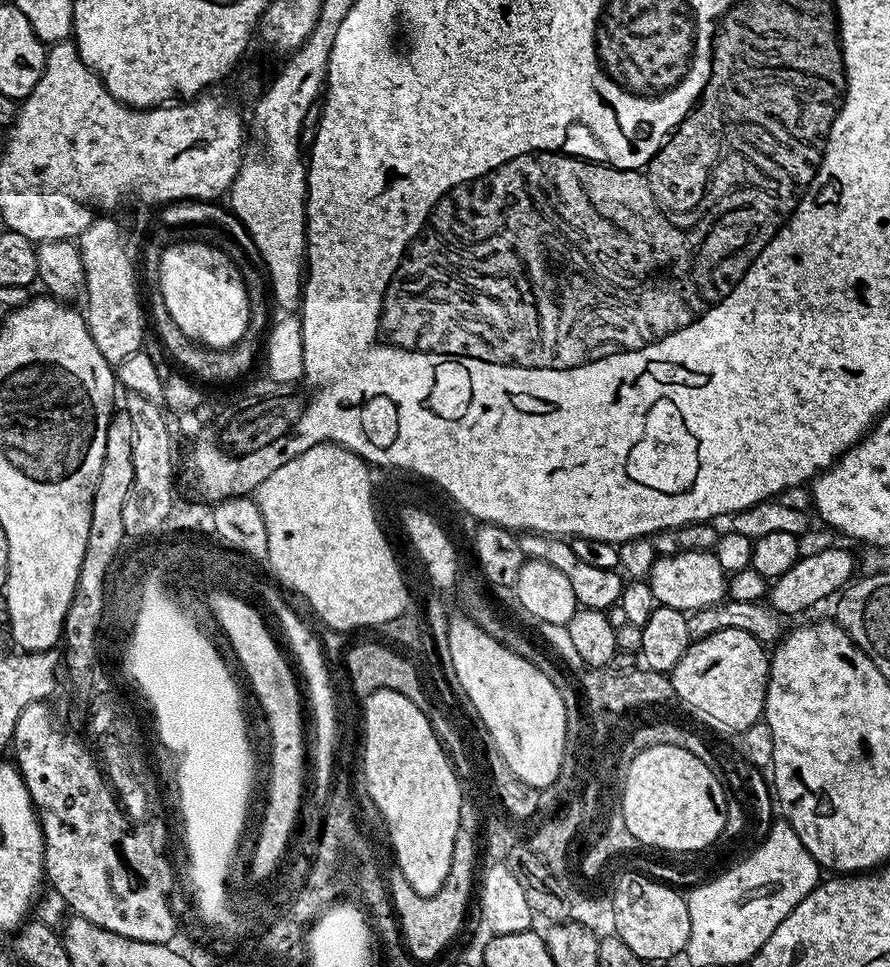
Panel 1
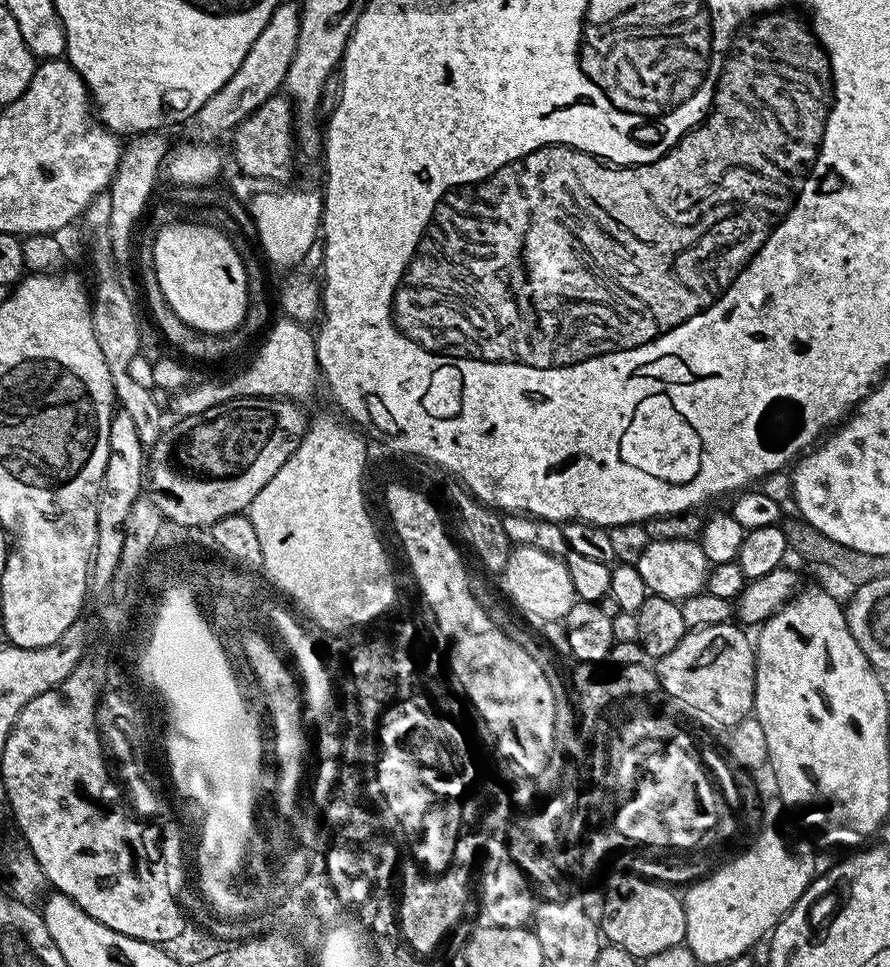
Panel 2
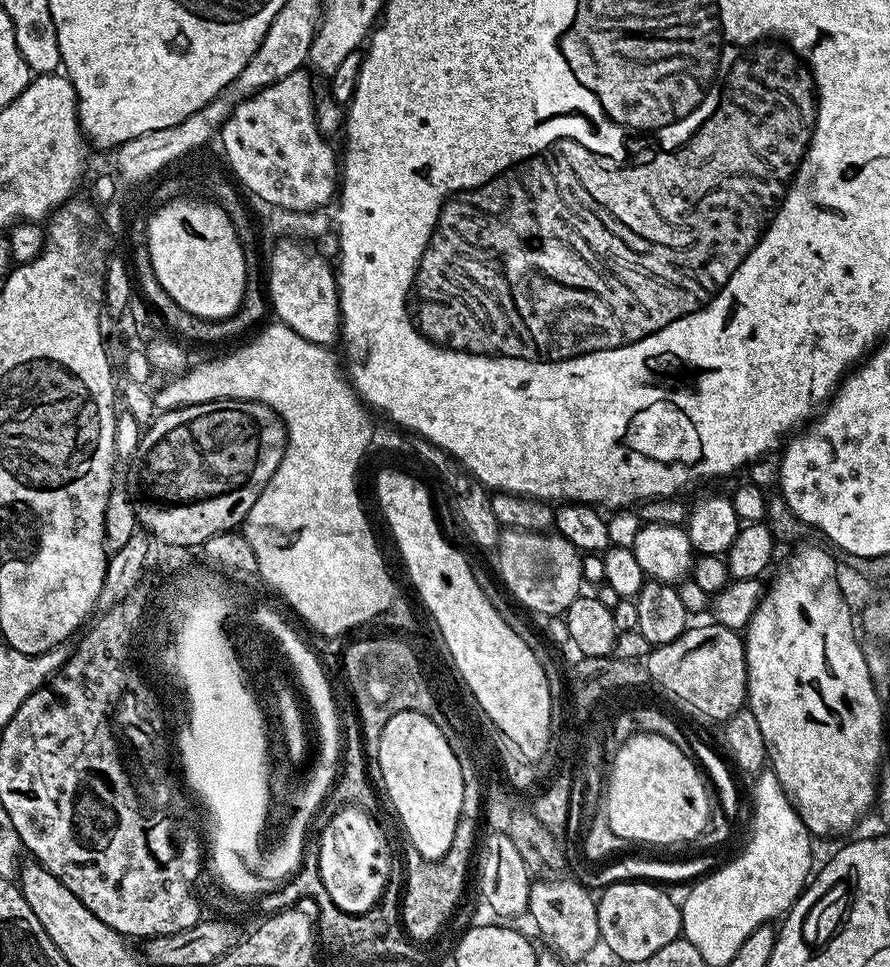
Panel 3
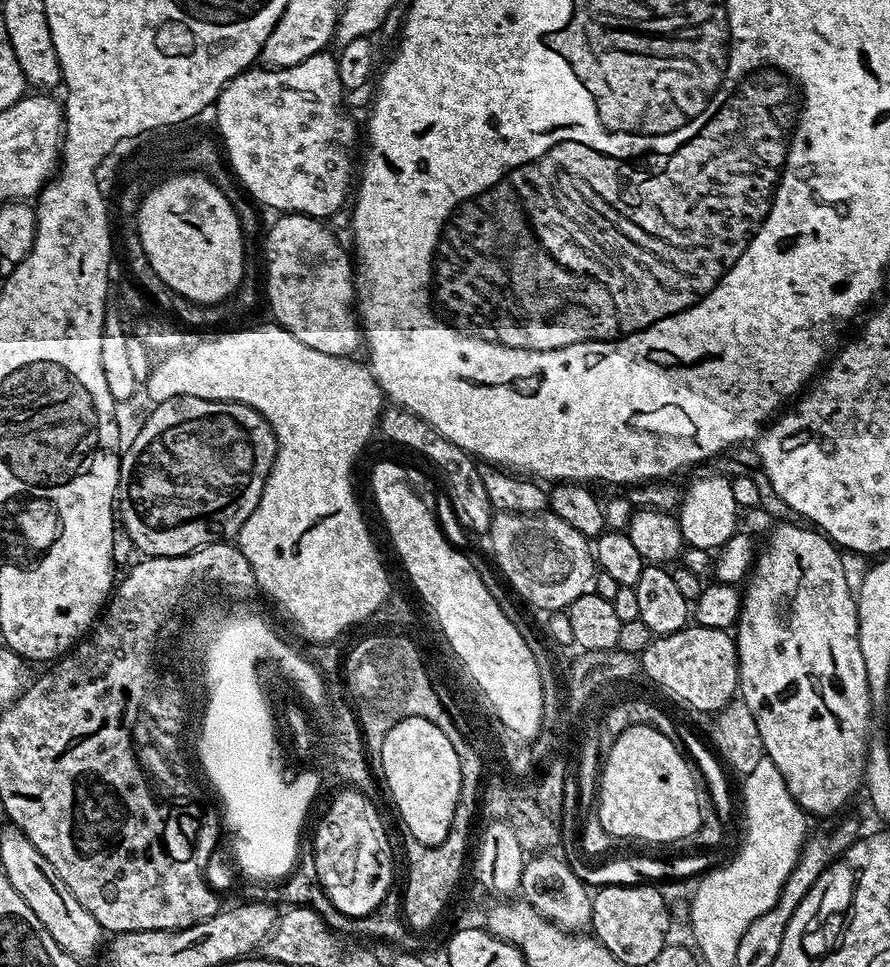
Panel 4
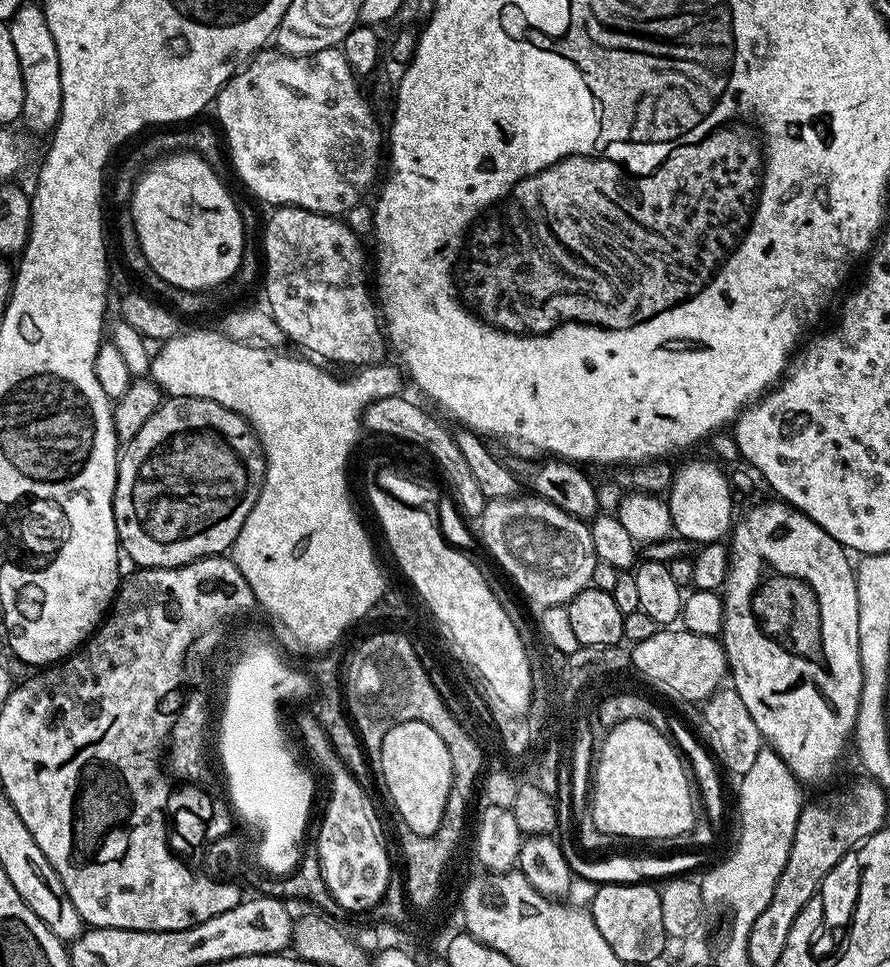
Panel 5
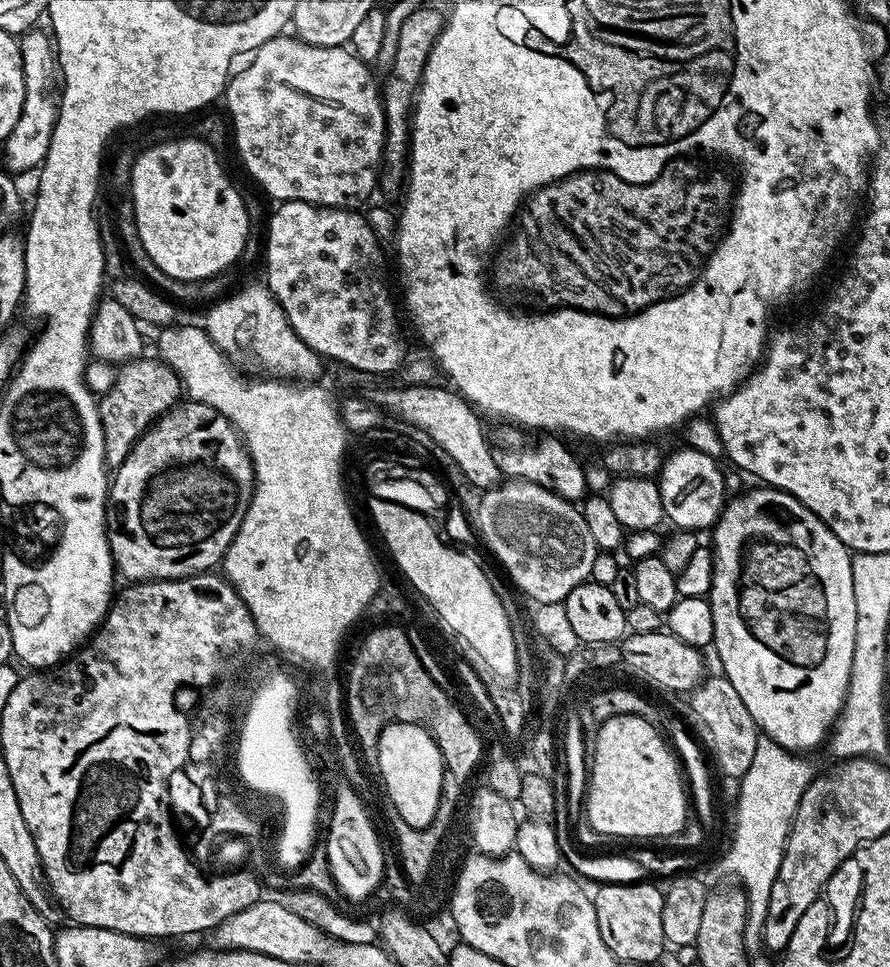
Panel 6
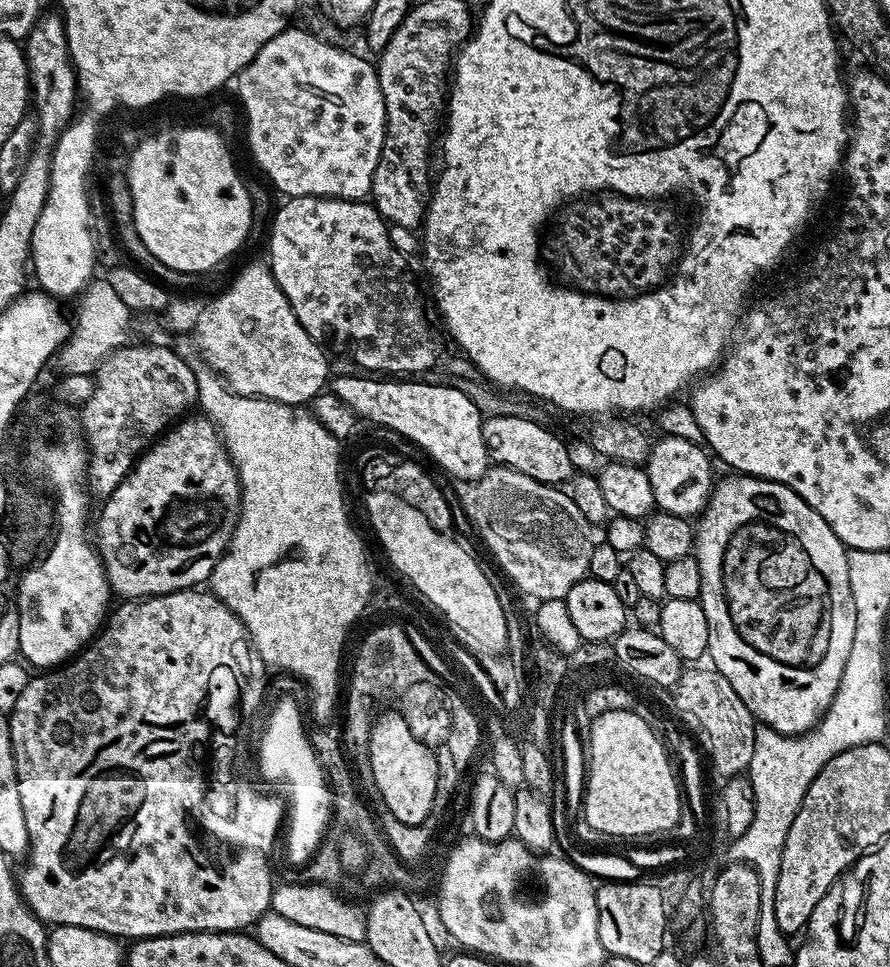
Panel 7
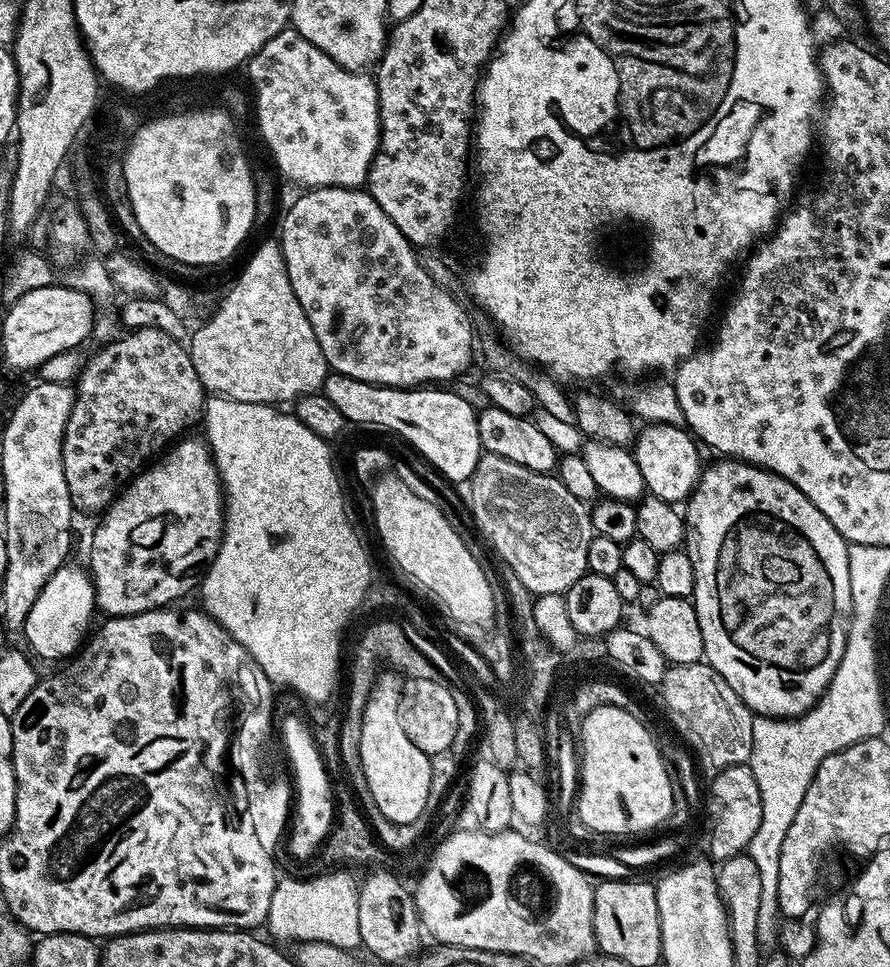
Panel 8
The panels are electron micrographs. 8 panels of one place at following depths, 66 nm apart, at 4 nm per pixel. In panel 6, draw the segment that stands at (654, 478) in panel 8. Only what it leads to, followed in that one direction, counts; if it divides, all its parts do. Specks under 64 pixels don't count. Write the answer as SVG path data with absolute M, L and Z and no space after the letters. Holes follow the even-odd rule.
M681 446L677 452L668 452L664 457L664 465L660 467L660 475L658 483L660 493L662 494L662 506L664 507L664 515L667 523L675 526L680 530L699 533L700 528L705 530L711 529L719 518L720 512L726 503L726 495L724 496L724 476L720 473L718 460L714 457L708 457L706 454L689 447Z

